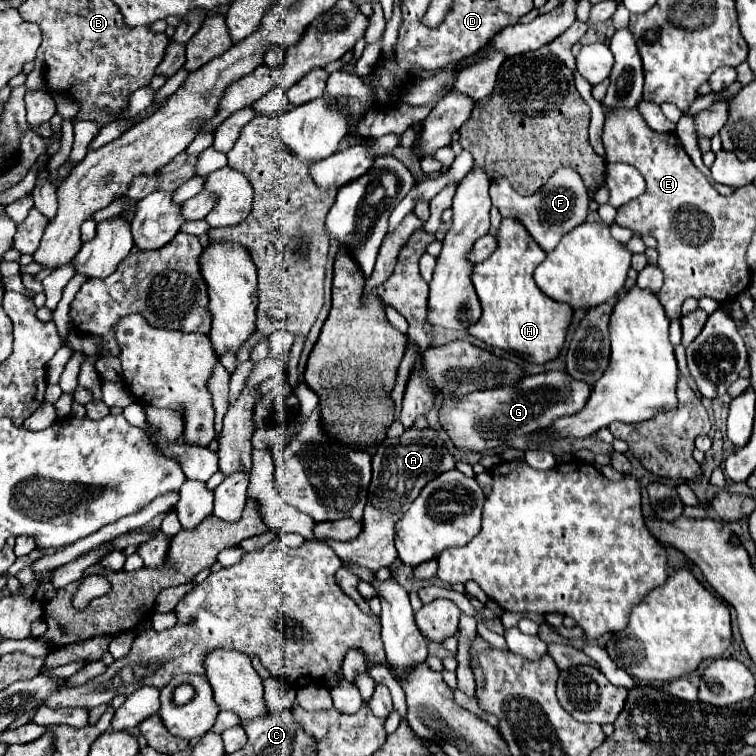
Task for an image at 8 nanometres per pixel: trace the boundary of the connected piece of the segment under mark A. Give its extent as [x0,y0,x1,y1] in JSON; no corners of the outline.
[326,429,454,571]

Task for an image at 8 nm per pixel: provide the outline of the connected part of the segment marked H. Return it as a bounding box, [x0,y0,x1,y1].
[468,219,574,365]

